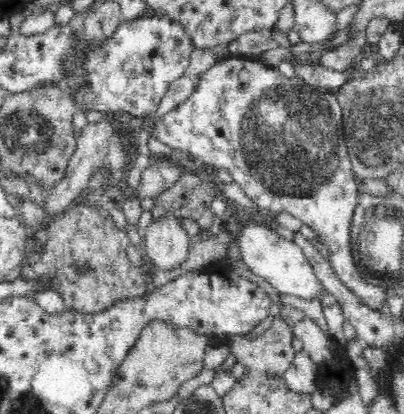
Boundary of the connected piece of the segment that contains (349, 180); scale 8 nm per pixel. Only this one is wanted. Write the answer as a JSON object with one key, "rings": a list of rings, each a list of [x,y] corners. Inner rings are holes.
{"rings":[[[228,56],[227,59],[218,60],[206,74],[202,74],[202,81],[198,84],[194,93],[184,103],[179,104],[175,110],[172,110],[172,112],[166,114],[154,124],[152,136],[171,149],[180,149],[184,153],[190,153],[197,162],[210,164],[210,166],[220,168],[220,170],[226,170],[226,172],[232,176],[233,181],[242,188],[245,194],[254,201],[259,209],[269,210],[274,214],[292,214],[292,216],[298,218],[304,225],[310,227],[316,234],[316,238],[327,247],[327,259],[330,260],[330,264],[334,267],[336,277],[340,278],[344,284],[358,293],[358,295],[368,303],[368,306],[374,309],[385,308],[384,300],[386,291],[381,287],[368,283],[360,277],[360,273],[358,273],[356,264],[354,263],[354,258],[352,258],[351,233],[353,228],[353,214],[359,201],[359,190],[358,184],[356,184],[357,176],[355,175],[346,147],[347,139],[343,133],[343,111],[341,110],[341,104],[335,92],[311,86],[302,78],[298,78],[296,74],[293,78],[286,78],[286,76],[282,76],[278,68],[273,69],[272,66],[266,66],[266,64],[262,64],[261,61],[256,62],[253,58]]]}

